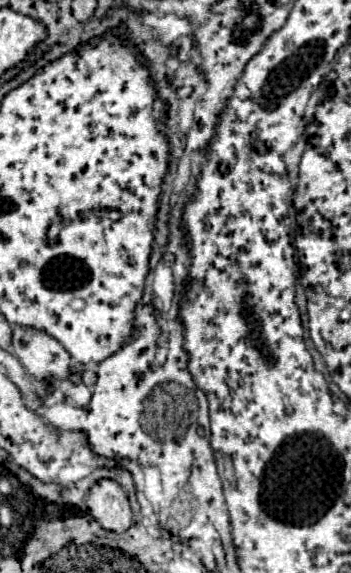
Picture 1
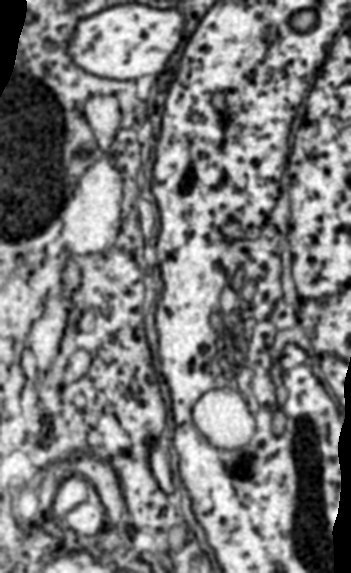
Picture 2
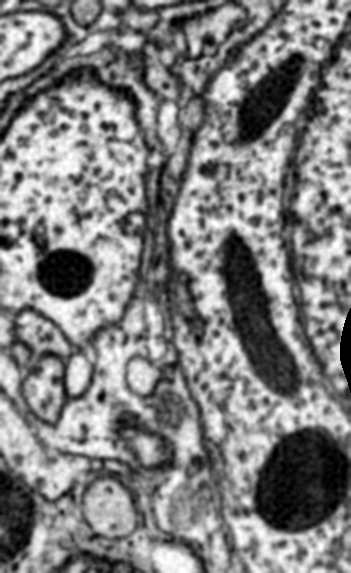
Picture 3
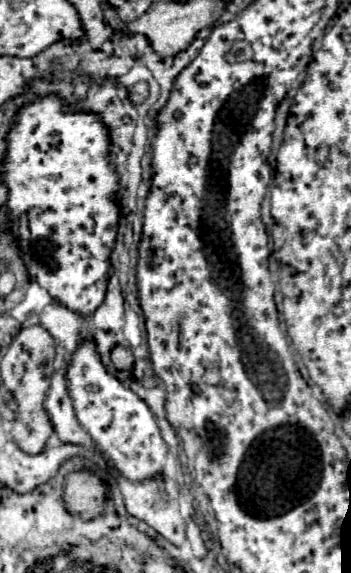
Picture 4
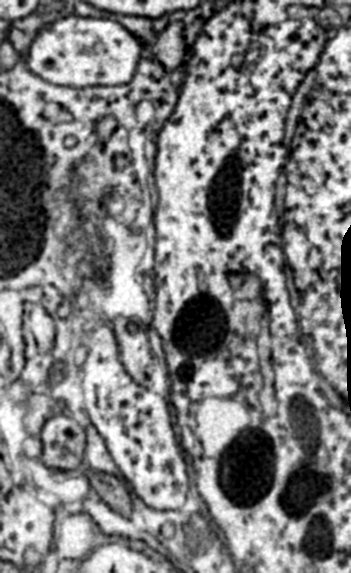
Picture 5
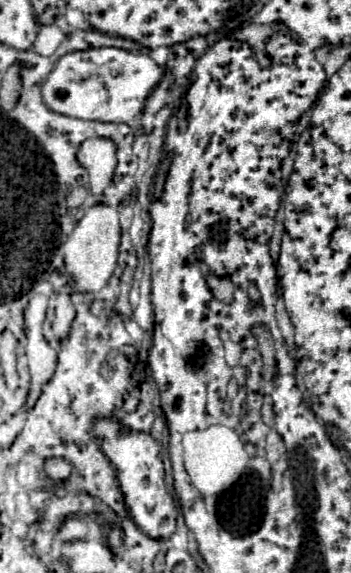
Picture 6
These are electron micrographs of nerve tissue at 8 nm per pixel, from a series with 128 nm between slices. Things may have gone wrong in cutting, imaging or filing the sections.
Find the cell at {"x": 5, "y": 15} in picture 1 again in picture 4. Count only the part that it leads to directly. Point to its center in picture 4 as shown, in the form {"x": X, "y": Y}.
{"x": 25, "y": 24}

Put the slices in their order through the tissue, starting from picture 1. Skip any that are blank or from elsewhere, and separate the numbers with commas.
1, 3, 4, 5, 6, 2

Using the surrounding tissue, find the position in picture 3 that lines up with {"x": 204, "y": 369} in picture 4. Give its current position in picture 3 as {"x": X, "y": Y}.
{"x": 225, "y": 382}

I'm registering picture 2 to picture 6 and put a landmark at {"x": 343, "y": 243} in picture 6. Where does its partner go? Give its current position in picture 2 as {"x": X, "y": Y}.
{"x": 349, "y": 203}

